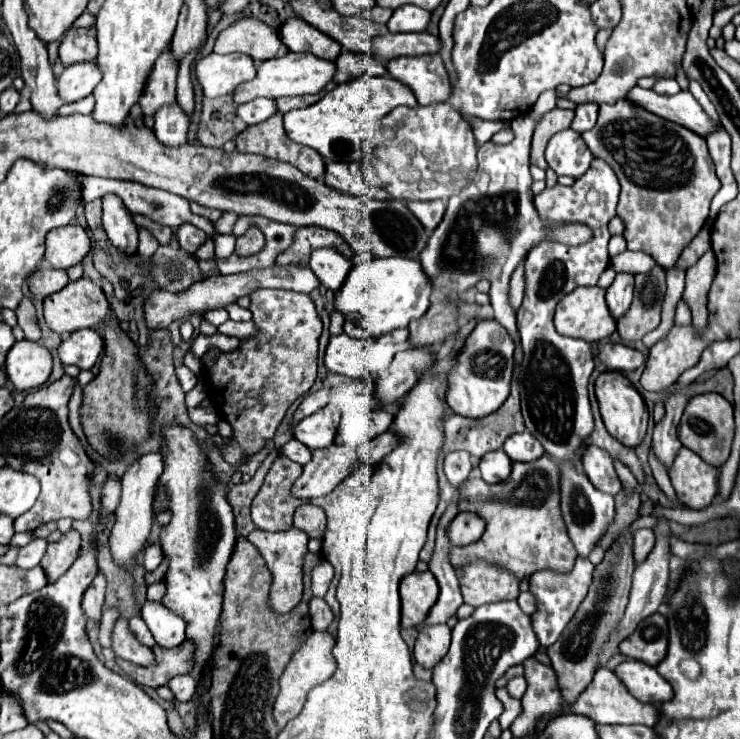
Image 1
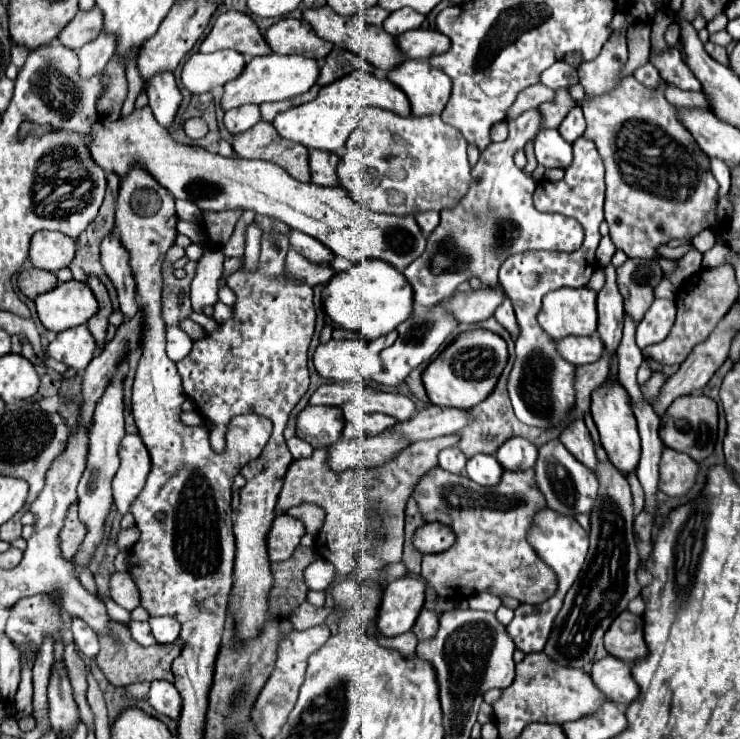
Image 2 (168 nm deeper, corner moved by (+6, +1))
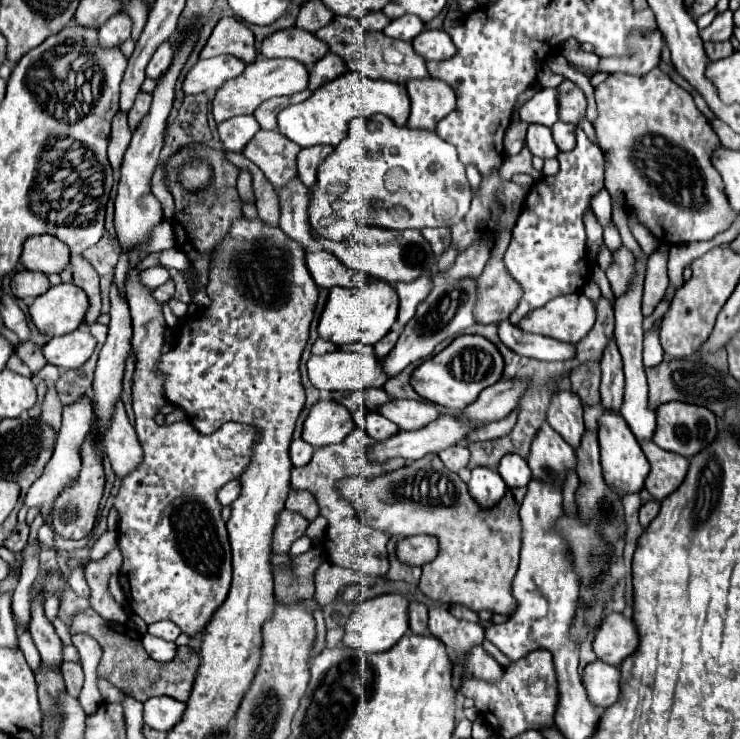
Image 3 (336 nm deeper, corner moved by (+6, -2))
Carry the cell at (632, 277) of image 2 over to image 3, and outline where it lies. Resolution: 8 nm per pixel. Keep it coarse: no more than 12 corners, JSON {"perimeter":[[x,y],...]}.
{"perimeter":[[614,252],[606,270],[614,296],[624,296],[636,276],[632,252]]}

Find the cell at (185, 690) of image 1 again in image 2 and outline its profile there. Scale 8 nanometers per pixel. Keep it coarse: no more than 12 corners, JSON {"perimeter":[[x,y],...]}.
{"perimeter":[[152,681],[146,699],[178,721],[182,697],[168,681]]}

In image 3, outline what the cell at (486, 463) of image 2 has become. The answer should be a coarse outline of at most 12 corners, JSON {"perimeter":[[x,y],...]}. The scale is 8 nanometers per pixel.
{"perimeter":[[474,468],[468,490],[482,508],[506,492],[492,468]]}

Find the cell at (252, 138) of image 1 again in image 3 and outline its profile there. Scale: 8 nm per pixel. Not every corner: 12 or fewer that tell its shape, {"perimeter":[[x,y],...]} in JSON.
{"perimeter":[[260,130],[242,154],[274,188],[298,178],[300,146]]}

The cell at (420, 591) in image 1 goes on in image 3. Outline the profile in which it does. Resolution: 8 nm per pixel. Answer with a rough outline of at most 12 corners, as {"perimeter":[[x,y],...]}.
{"perimeter":[[408,598],[364,600],[344,630],[344,646],[390,650],[408,634]]}

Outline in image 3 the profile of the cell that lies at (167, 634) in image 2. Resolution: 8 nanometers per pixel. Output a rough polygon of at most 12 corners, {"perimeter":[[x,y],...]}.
{"perimeter":[[170,620],[148,626],[148,634],[174,642],[180,628]]}

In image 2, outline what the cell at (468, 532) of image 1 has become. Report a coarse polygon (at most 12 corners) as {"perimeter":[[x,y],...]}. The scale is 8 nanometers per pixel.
{"perimeter":[[424,523],[412,543],[420,553],[438,553],[454,545],[446,525]]}

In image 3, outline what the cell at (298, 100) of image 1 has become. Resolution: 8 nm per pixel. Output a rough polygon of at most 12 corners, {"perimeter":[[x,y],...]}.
{"perimeter":[[310,90],[266,100],[254,110],[264,130],[276,130],[276,116],[290,104],[310,98]]}

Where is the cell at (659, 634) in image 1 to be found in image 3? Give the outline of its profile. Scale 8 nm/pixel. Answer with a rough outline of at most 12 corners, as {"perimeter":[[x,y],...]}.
{"perimeter":[[608,614],[594,638],[600,660],[620,666],[638,650],[636,624]]}

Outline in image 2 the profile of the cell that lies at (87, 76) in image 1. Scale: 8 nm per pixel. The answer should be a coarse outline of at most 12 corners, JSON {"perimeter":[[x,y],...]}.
{"perimeter":[[100,33],[78,49],[80,75],[100,73],[116,51],[116,37]]}

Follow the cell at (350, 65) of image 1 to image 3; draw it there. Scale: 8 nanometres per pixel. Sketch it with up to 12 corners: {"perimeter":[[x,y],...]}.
{"perimeter":[[328,52],[310,70],[308,88],[322,84],[342,76],[346,62]]}

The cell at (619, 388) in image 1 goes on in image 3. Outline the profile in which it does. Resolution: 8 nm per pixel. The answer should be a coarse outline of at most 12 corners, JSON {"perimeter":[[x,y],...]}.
{"perimeter":[[618,412],[598,418],[604,480],[640,492],[650,464]]}

